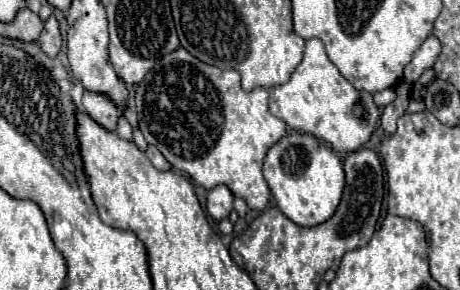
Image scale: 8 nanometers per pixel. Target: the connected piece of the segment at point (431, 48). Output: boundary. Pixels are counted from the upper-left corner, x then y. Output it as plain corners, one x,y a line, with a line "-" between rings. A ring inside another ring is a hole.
435,35
427,37
425,43
421,45
421,49
417,49
417,53
413,55
411,63
405,67
403,81
409,83
409,85
417,83
417,79
421,77
421,73
423,73
425,69
431,69
431,67
433,67
433,63
437,61
439,53
441,53
441,43
439,43
439,39
437,39

